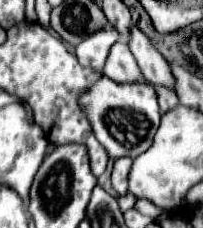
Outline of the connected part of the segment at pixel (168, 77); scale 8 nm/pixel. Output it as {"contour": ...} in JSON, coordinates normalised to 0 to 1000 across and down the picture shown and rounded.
{"contour":[[[645,127],[645,171],[635,171],[635,215],[665,241],[685,303],[704,320],[704,338],[744,364],[744,373],[793,373],[813,390],[862,390],[862,338],[852,311],[833,294],[833,276],[803,259],[803,241],[744,197],[744,180],[675,127]]]}

